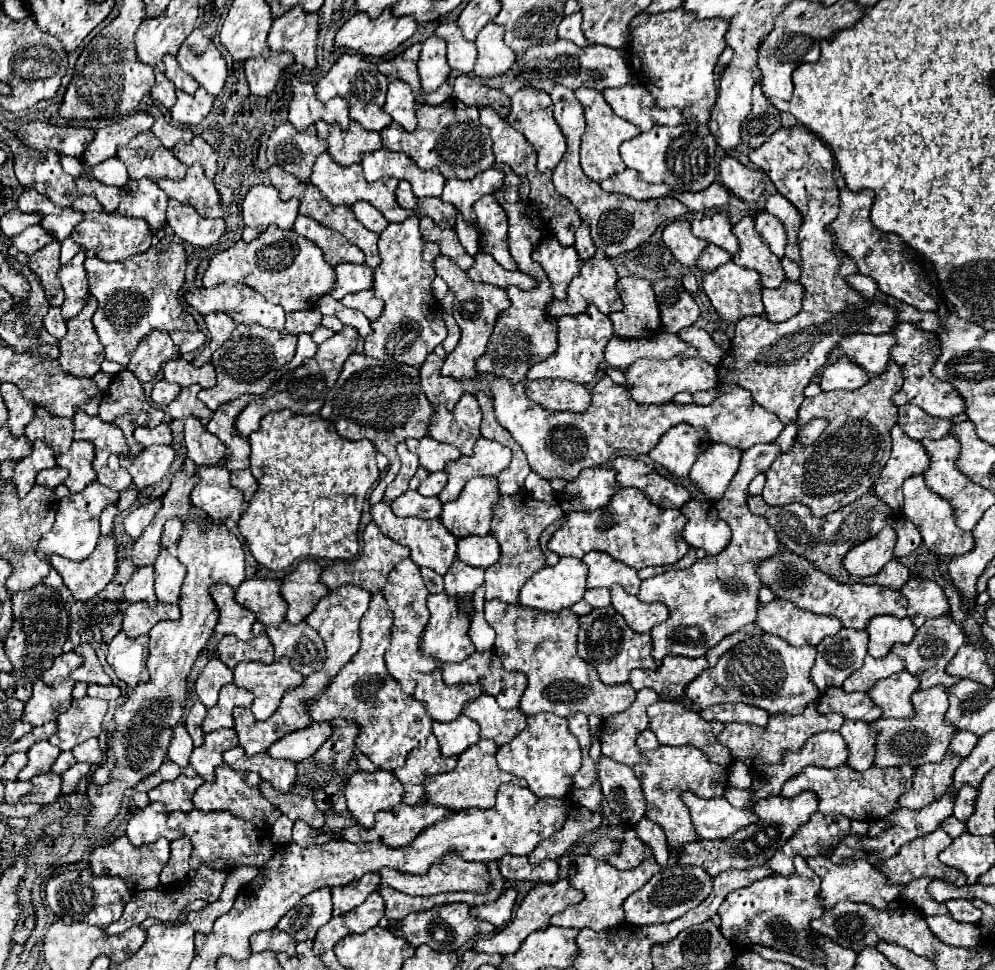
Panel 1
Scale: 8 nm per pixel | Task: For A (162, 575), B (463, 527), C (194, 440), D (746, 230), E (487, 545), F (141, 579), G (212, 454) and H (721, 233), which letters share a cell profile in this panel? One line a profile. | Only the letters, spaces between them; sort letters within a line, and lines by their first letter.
A
B
C G
D
E
F
H

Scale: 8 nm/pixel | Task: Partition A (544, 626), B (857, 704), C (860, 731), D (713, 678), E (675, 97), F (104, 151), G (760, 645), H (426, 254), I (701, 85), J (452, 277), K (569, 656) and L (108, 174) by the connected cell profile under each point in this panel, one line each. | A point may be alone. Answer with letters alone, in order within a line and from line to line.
A K
B
C
D G
E I
F
H
J
L

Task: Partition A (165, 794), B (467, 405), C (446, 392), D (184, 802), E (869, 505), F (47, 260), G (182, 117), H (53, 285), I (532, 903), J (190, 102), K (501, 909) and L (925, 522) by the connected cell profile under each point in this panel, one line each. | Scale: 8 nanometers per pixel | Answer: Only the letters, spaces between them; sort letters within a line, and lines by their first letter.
A D
B
C
E
F H
G J
I
K
L

